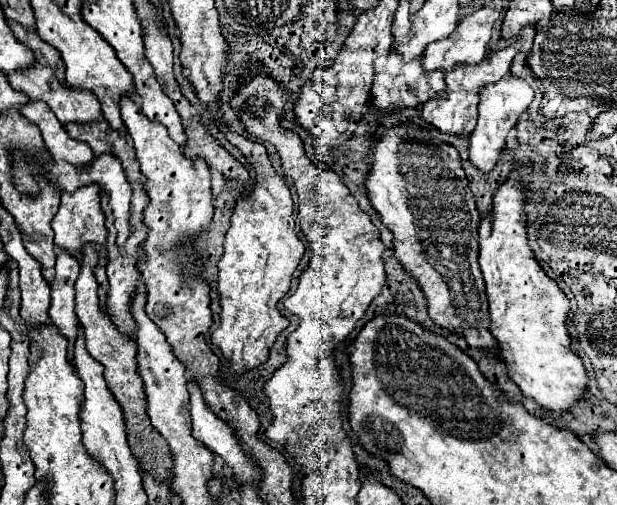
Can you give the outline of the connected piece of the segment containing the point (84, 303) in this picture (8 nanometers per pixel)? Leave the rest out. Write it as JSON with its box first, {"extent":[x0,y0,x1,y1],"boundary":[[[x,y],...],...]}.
{"extent":[76,243,172,481],"boundary":[[[94,243],[84,245],[82,247],[82,259],[80,259],[80,275],[76,279],[76,315],[84,327],[86,349],[96,361],[100,361],[106,367],[104,377],[106,377],[110,391],[114,393],[114,397],[118,399],[118,403],[124,411],[124,421],[126,421],[126,429],[128,429],[128,443],[130,443],[130,449],[132,449],[136,461],[140,463],[140,469],[148,471],[158,481],[166,481],[166,479],[172,479],[172,473],[170,473],[172,455],[168,451],[166,441],[152,427],[152,423],[146,415],[146,395],[144,395],[144,387],[142,387],[144,383],[136,373],[136,339],[132,335],[120,333],[120,329],[116,329],[110,313],[106,309],[102,309],[100,297],[98,297],[98,283],[94,277],[94,263],[96,261],[98,261],[96,245]]]}

